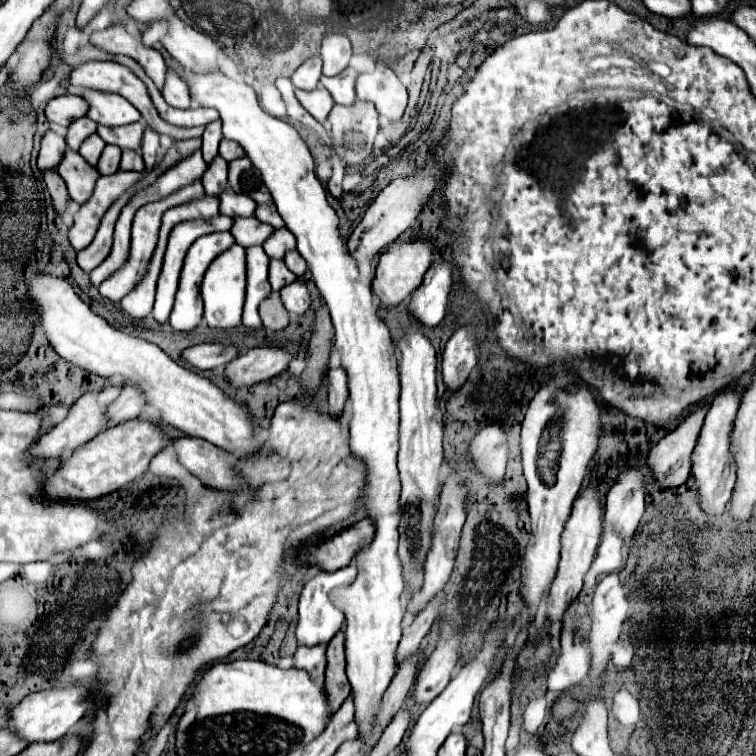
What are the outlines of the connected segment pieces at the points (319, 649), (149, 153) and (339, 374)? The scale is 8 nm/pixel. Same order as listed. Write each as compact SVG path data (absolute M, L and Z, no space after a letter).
M325 644L307 648L307 646L299 646L297 652L293 654L293 668L299 670L307 670L311 676L323 676L325 672Z
M147 128L143 134L143 146L141 146L141 156L145 160L147 172L153 170L153 166L157 162L157 148L159 148L159 134L155 134L151 128Z
M331 368L327 372L329 382L329 414L339 418L343 414L343 406L347 400L347 374L343 368Z

